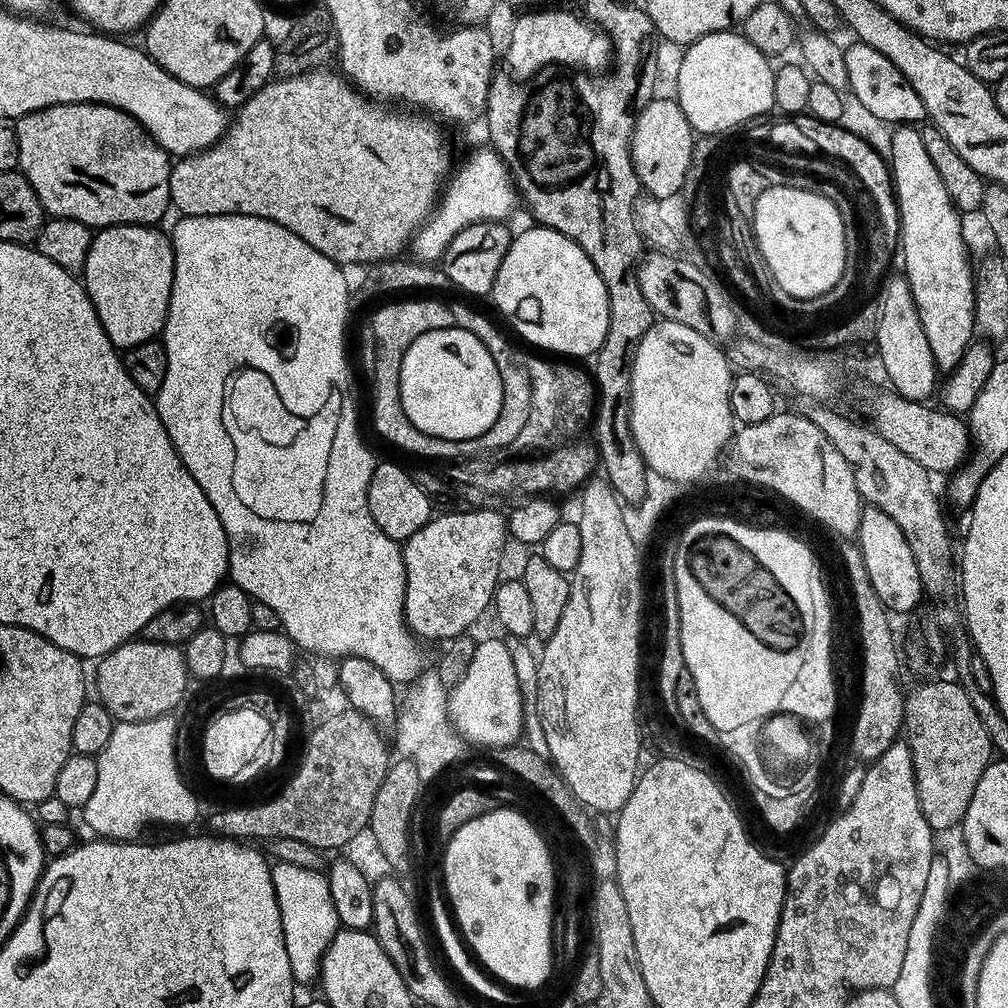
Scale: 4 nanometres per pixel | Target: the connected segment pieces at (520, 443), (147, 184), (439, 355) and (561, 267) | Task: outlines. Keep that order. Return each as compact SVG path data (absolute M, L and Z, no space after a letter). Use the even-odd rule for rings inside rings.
M532 356L526 360L526 372L528 368L528 380L526 376L526 384L532 387L532 393L527 397L530 402L530 422L522 429L516 439L515 451L520 454L540 454L545 450L560 447L561 444L571 441L573 438L579 437L580 432L584 428L584 423L591 421L594 416L594 404L588 401L588 392L593 391L594 380L591 375L588 376L580 368L575 368L575 363L560 362L564 364L551 364L548 360L539 360L538 357Z
M109 104L52 105L17 119L14 129L20 155L19 171L30 182L34 194L38 194L49 217L70 218L99 230L114 224L154 226L169 211L171 157L130 114Z
M455 326L450 328L435 328L410 346L406 350L406 358L402 358L402 378L400 379L400 393L402 394L402 406L427 436L434 436L438 440L473 440L481 436L494 422L500 413L502 406L502 376L498 374L498 366L494 366L494 358L490 358L490 350L474 338L466 330Z
M531 226L524 233L513 235L510 250L506 250L506 258L502 258L502 266L498 266L498 278L494 282L490 293L490 300L496 303L496 308L512 323L512 328L524 340L529 340L536 348L545 348L548 352L561 352L561 357L576 358L572 356L588 356L591 357L602 346L602 342L606 338L606 330L608 329L608 295L606 294L606 286L602 282L602 278L598 274L598 270L594 270L594 262L590 262L590 258L586 254L586 250L582 250L582 246L578 246L578 242L574 242L570 238L566 238L566 234L562 234L556 228L545 228L543 226Z

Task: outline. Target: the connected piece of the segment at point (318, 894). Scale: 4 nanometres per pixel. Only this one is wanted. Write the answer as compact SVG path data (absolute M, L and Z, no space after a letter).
M277 862L271 865L271 870L292 979L297 985L308 984L312 979L313 983L321 975L322 961L337 939L336 931L340 932L342 928L338 914L335 913L327 875L323 871Z

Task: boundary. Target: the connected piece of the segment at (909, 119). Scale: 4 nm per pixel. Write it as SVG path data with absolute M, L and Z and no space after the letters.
M852 42L844 48L846 58L846 78L848 92L865 107L866 113L873 121L884 126L916 126L926 117L926 106L922 106L922 98L914 94L914 86L906 82L902 70L886 58L886 54L878 54L870 46Z

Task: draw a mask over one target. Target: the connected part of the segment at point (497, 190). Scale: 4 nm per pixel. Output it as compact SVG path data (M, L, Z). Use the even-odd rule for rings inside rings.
M485 146L470 153L465 158L464 165L458 168L451 173L450 181L443 189L428 223L416 233L410 245L411 251L416 251L413 252L415 259L421 262L439 261L450 246L454 234L474 222L507 221L507 216L516 208L516 200L518 204L518 191L513 173L509 172L507 164L496 153L495 148Z

